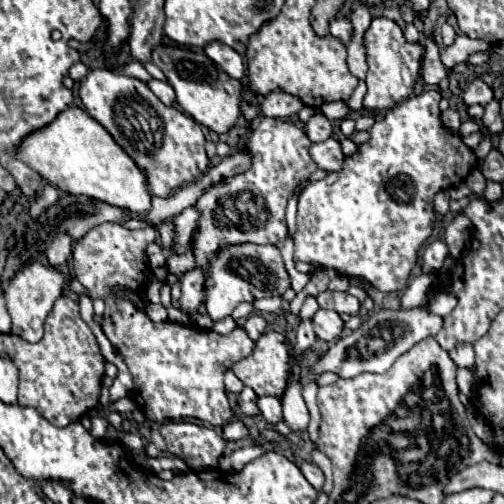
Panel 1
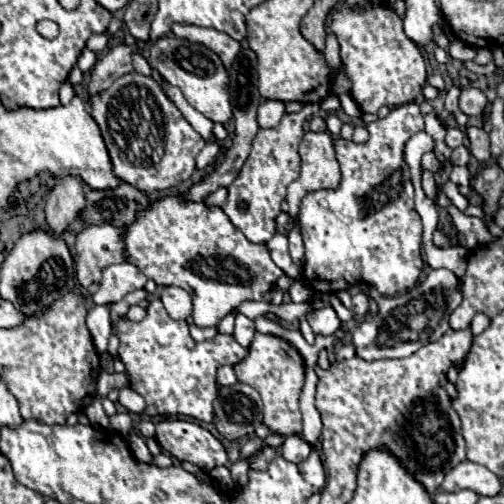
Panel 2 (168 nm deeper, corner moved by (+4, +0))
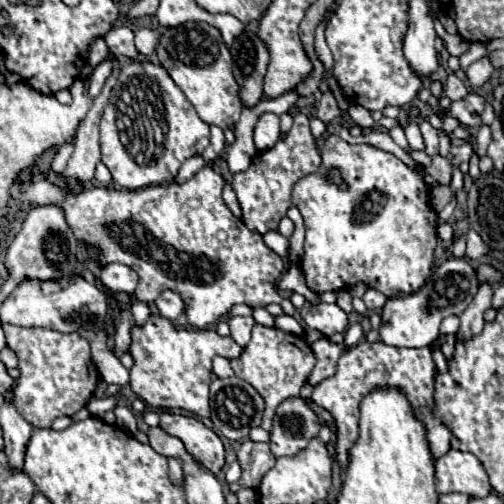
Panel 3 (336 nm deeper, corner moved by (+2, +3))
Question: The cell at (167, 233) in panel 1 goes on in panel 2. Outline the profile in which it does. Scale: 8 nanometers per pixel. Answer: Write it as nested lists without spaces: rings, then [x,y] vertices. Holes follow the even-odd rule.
[[[180,194],[160,198],[152,208],[148,208],[148,212],[140,212],[136,224],[128,226],[124,238],[128,244],[128,252],[124,252],[124,256],[128,256],[128,262],[138,266],[146,278],[152,278],[158,286],[180,286],[192,294],[192,318],[196,326],[216,326],[228,312],[238,308],[240,302],[262,300],[284,274],[272,262],[266,244],[248,242],[244,234],[232,226],[228,216],[224,216],[222,208],[208,208],[202,202],[182,202]]]

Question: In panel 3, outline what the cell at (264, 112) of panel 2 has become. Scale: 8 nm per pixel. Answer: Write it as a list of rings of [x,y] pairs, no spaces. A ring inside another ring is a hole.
[[[264,113],[254,127],[254,143],[258,151],[266,151],[280,139],[280,119],[274,113]]]

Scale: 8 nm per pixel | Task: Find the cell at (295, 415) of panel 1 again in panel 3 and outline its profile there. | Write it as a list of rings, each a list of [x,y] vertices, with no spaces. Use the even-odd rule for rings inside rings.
[[[244,441],[238,449],[238,463],[242,469],[242,477],[230,485],[230,491],[236,493],[242,487],[248,489],[258,489],[262,477],[266,475],[268,469],[274,465],[274,455],[270,453],[268,443],[254,443],[254,441]]]

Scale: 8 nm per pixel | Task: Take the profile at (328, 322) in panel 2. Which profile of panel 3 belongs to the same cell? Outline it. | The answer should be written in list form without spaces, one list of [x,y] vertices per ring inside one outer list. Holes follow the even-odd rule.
[[[336,303],[312,305],[308,309],[308,313],[304,315],[304,321],[310,329],[316,329],[326,337],[330,337],[334,333],[342,333],[348,327],[348,315]]]

